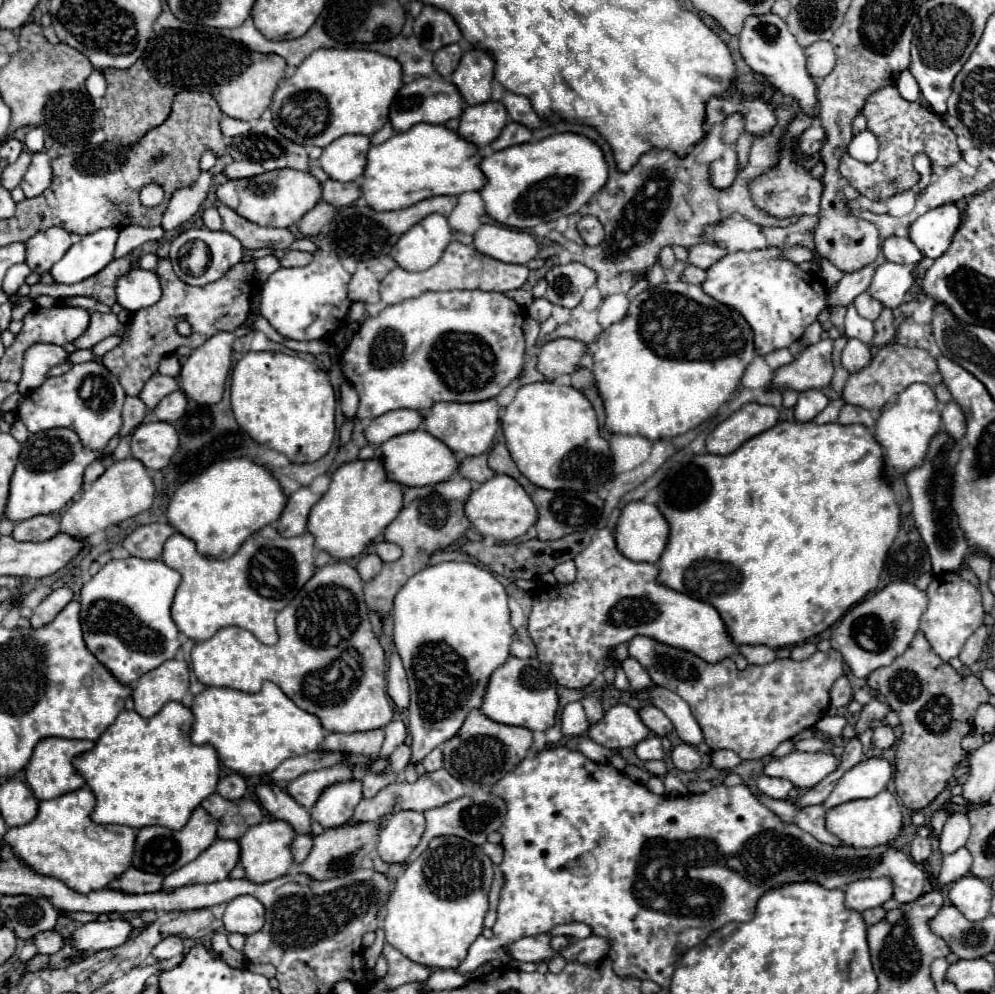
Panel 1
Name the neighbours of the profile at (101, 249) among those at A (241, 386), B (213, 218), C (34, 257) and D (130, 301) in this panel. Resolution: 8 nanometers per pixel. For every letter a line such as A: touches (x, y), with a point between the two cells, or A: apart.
A: apart
B: apart
C: touches (62, 256)
D: apart

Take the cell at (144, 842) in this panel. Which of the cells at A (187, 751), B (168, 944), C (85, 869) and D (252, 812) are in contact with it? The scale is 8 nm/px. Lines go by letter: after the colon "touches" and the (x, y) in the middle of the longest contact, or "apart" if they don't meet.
A: touches (167, 826)
B: apart
C: touches (135, 847)
D: touches (213, 818)

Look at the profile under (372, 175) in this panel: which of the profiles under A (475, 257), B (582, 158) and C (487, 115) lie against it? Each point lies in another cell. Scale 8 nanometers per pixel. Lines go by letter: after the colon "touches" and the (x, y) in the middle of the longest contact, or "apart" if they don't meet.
A: apart
B: touches (483, 173)
C: touches (469, 140)

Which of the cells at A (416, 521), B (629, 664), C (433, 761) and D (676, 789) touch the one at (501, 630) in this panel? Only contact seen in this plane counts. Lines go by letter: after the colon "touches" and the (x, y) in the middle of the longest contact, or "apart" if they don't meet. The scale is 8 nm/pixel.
A: touches (403, 585)
B: apart
C: touches (429, 751)
D: apart

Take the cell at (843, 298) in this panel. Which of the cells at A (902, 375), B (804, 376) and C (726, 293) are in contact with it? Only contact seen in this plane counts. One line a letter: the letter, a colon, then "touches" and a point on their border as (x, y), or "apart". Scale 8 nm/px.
A: apart
B: apart
C: touches (827, 299)

